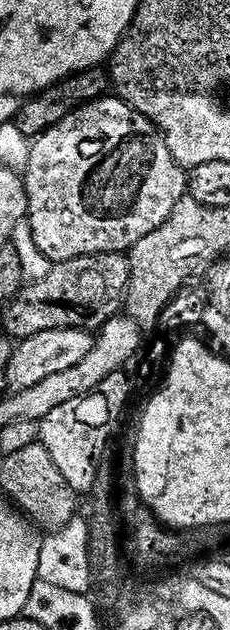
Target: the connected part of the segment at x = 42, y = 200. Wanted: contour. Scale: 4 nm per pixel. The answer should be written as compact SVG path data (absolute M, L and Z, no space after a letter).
M104 97L87 103L84 107L78 107L73 113L69 113L69 117L65 117L65 121L53 125L53 129L34 136L29 161L25 168L27 219L32 225L33 239L37 243L37 248L52 265L64 263L82 255L100 255L110 251L116 253L130 252L133 244L141 241L141 237L153 233L153 229L162 225L169 217L169 213L173 213L175 206L184 199L187 195L187 176L188 172L173 157L173 153L169 153L169 145L165 145L163 132L158 127L154 127L144 115L137 113L137 109L133 109L118 97Z

